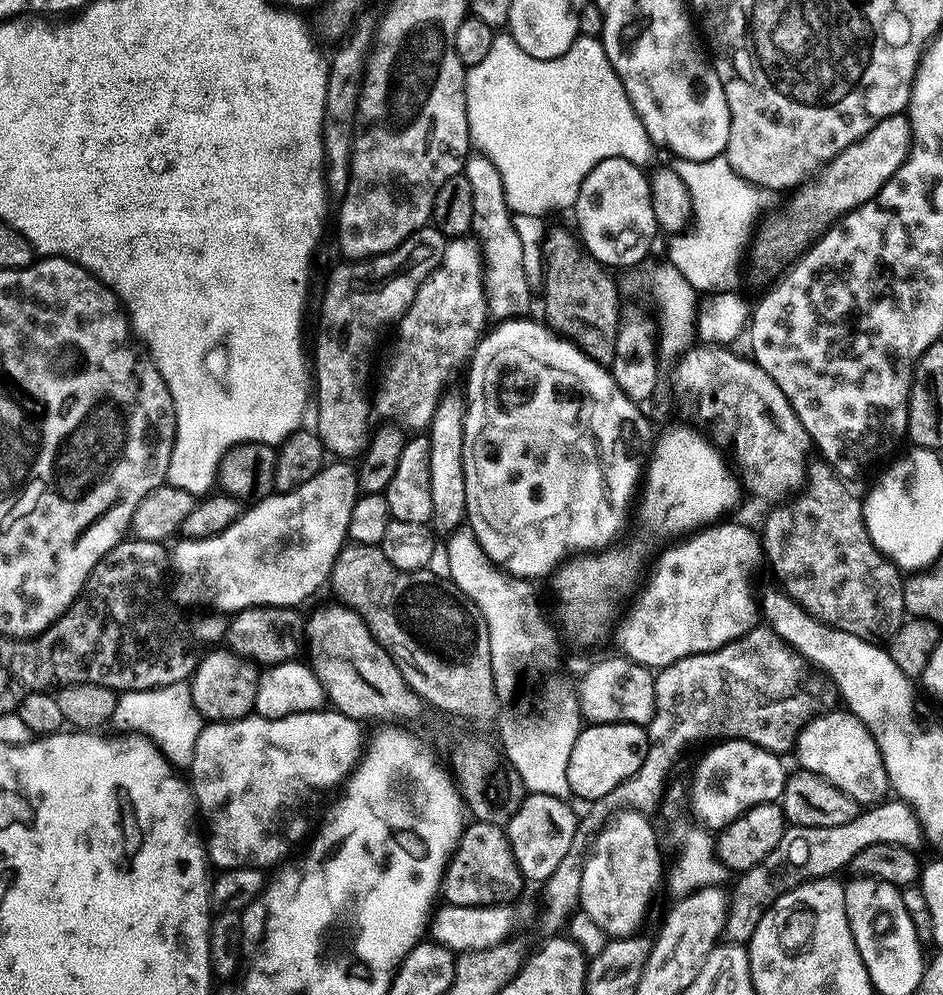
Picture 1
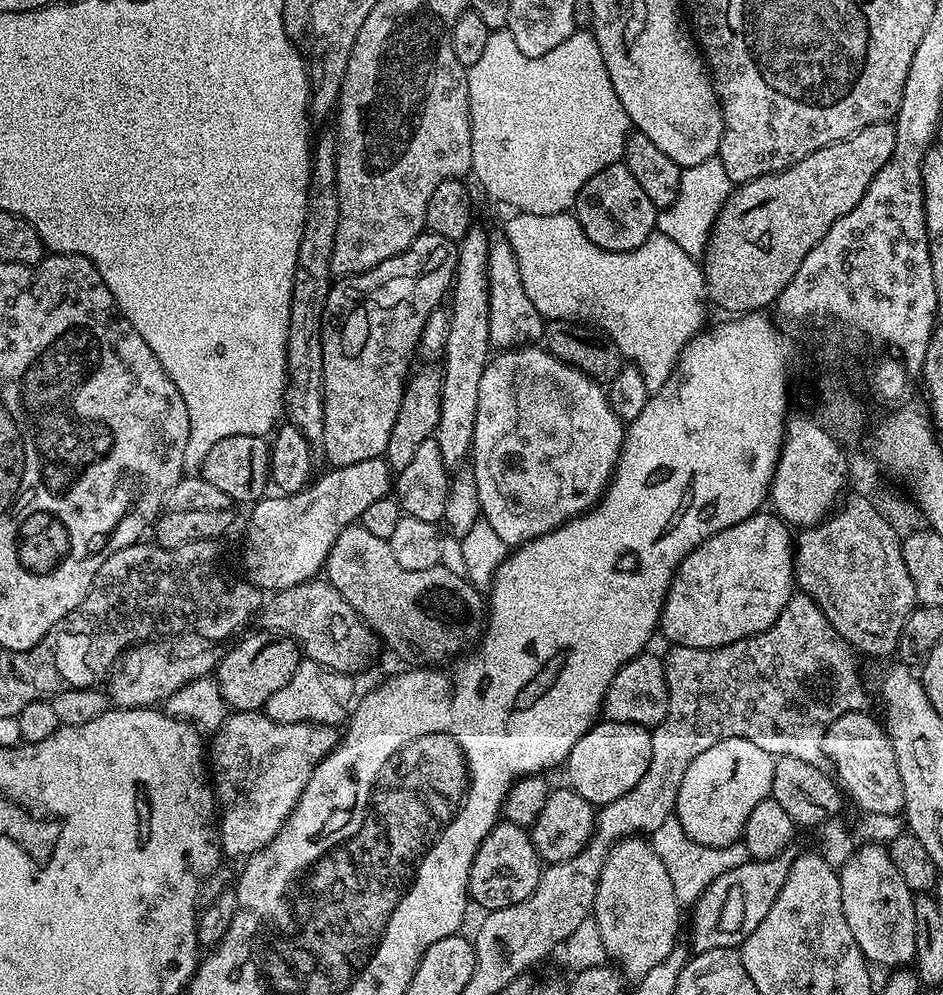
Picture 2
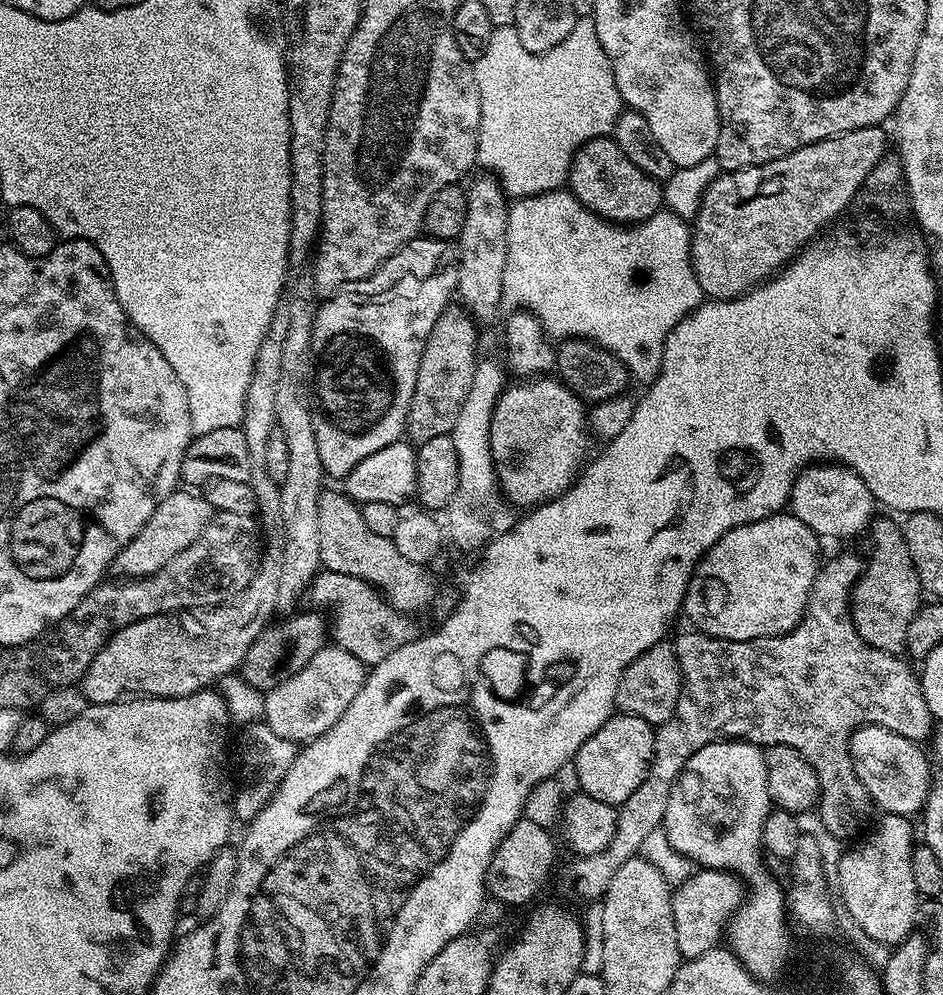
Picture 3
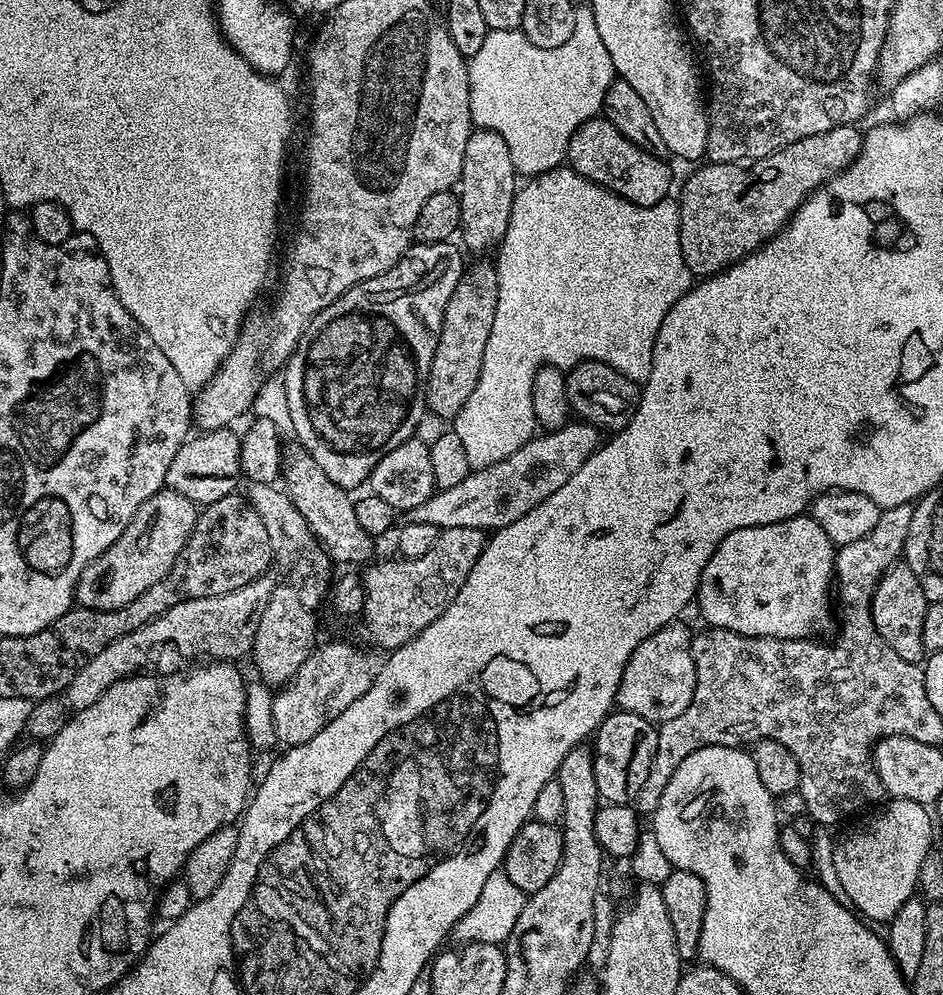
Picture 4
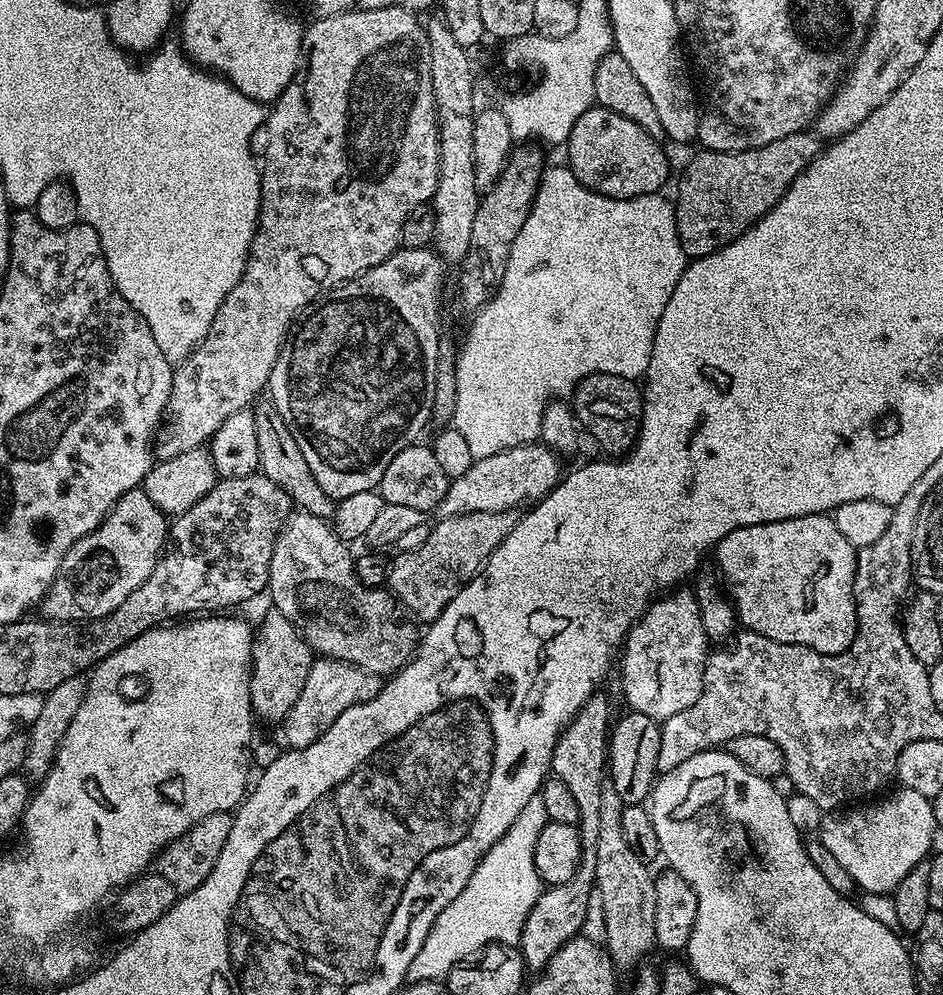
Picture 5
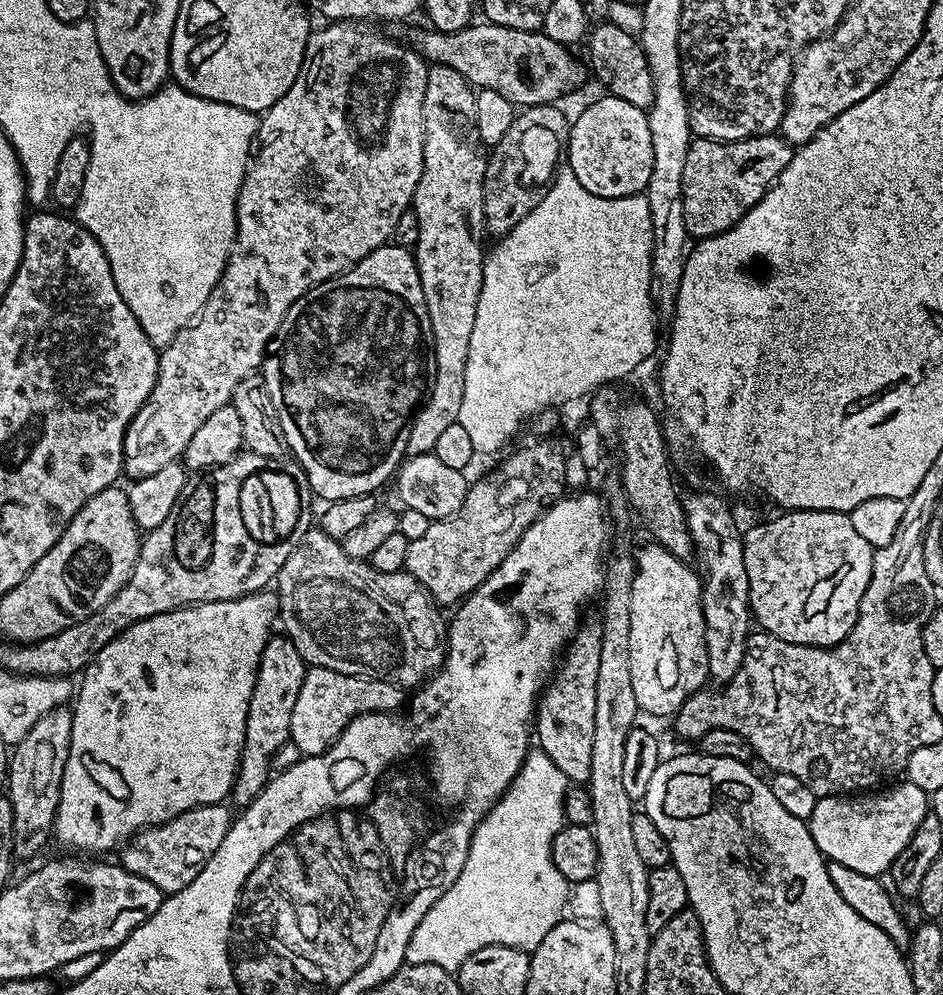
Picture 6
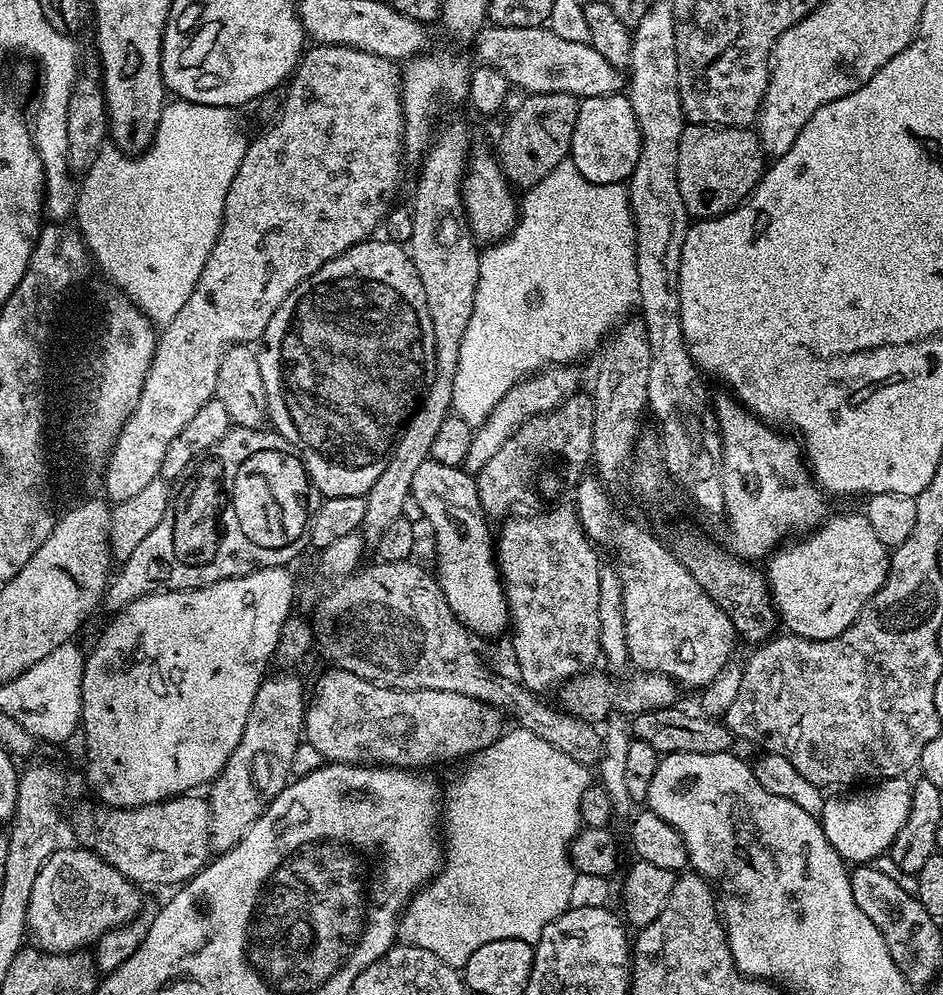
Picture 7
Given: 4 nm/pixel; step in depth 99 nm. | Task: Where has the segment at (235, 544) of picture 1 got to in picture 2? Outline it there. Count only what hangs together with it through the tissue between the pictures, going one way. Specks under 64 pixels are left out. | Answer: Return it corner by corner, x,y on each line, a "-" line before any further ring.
377,458
354,462
350,466
333,467
325,476
317,475
302,492
269,495
255,501
252,517
248,520
248,533
244,536
244,568
247,579
261,590
279,590
304,584
325,567
332,544
348,524
359,521
362,510
378,498
389,495
394,488
394,472
387,460

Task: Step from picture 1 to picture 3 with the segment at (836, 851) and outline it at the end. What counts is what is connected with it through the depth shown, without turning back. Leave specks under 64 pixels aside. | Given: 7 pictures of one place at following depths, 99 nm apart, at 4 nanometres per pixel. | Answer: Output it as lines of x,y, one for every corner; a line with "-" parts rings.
718,868
693,871
680,885
672,888
674,934
678,934
678,950
684,960
698,958
706,950
717,947
725,939
728,921
744,902
746,895
741,881
730,872

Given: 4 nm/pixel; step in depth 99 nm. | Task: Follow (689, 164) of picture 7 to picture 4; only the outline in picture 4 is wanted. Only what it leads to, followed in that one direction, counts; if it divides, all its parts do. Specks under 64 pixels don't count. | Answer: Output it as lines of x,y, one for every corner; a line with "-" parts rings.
843,124
822,134
810,134
810,138
802,138
781,152
748,163
701,163
697,172
689,174
684,189
678,195
682,258
693,277
707,278
715,276
717,272
725,272
742,257
758,251
765,242
775,238
816,189
833,180
842,169
856,161
864,141
864,132
858,129
856,124

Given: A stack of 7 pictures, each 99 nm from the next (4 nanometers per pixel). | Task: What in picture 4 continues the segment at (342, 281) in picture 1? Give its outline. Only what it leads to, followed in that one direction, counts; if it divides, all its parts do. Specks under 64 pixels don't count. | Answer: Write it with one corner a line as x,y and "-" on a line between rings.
452,242
413,243
412,247
404,253
404,257
394,266
390,266
390,270
386,270
386,274
378,274
378,278
358,282
350,290
346,290
346,294
342,294
334,302
330,302
330,306
326,306
326,310
322,310
308,323
298,346
292,352
288,363
284,365
282,369
284,404
288,407
288,420
292,423
293,430
296,431
295,439
307,450
310,458
314,458
314,462
318,462
318,466
322,466
322,470
326,473
326,478
330,478
330,482
338,482
338,486
355,490
359,484
363,485
367,481
374,466
378,466
378,462
382,462
382,458
386,454
390,454
390,450
394,450
394,446
402,446
402,442
411,440
417,435
416,427
419,426
420,419
426,416
424,386
428,382
430,362
434,362
434,350
438,346
438,334
442,330
446,302
450,302
450,294
454,294
454,286
458,286
466,267
466,260
460,257
461,249
459,247
456,249
454,245
455,243

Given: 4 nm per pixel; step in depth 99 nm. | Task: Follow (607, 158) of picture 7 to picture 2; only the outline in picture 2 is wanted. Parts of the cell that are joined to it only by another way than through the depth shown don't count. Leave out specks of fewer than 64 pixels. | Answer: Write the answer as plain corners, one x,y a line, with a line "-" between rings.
622,162
606,166
590,177
576,195
574,205
576,221
582,226
586,238
611,252
629,252
642,246
642,242
653,235
657,211
646,190
638,186
634,174
630,174

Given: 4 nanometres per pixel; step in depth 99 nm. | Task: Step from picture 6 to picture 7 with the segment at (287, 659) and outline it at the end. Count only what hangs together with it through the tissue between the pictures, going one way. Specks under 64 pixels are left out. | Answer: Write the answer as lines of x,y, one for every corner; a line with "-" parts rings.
273,671
265,675
264,680
258,686
258,694
254,694
254,706
250,706
250,714
246,714
246,726
242,730
242,738
238,746
234,746
234,754
230,754
224,769
217,774
207,789
206,799
210,810
208,843
213,853
219,854
231,850
243,838
246,830
250,830
250,826
254,826
258,817
268,809
268,803
278,798
280,791
290,783
294,750
298,750
304,731
306,692
304,696
304,684
292,673
295,671
280,671
284,672
274,673

